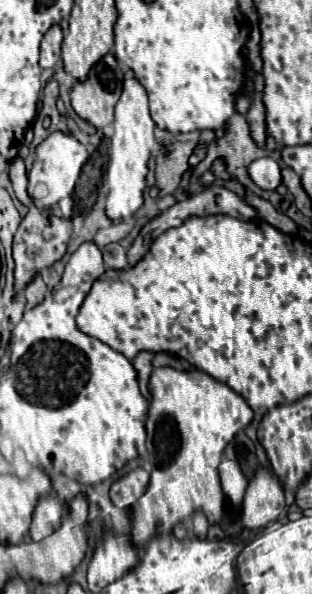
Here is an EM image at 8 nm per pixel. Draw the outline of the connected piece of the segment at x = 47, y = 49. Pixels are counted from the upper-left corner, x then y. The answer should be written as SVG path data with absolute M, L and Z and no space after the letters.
M51 26L41 42L41 58L39 58L41 68L53 68L61 60L61 40L63 40L61 28Z

